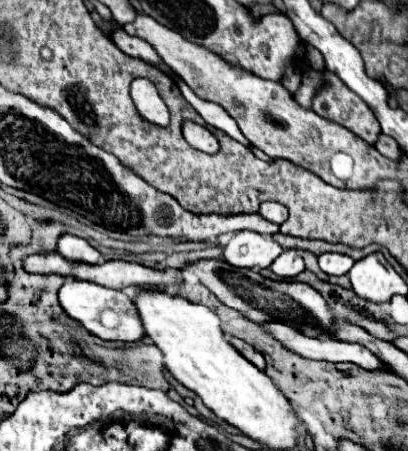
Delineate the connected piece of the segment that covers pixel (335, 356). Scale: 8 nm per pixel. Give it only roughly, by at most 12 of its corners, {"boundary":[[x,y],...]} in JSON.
{"boundary":[[261,324],[283,348],[309,360],[383,364],[361,344],[311,338],[289,324]]}

